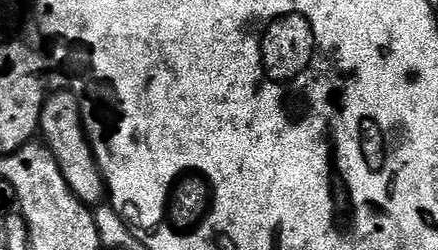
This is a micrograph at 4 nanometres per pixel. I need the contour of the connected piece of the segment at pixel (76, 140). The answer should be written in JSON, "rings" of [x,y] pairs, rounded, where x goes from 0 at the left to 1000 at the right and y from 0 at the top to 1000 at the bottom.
{"rings":[[[139,360],[132,376],[114,372],[105,388],[89,536],[126,624],[135,688],[144,688],[144,720],[153,720],[153,752],[162,752],[162,768],[171,768],[176,796],[196,824],[212,832],[242,788],[244,764],[212,596],[203,588],[203,552],[194,540],[194,500],[185,476],[185,412],[178,380],[167,376]]]}

